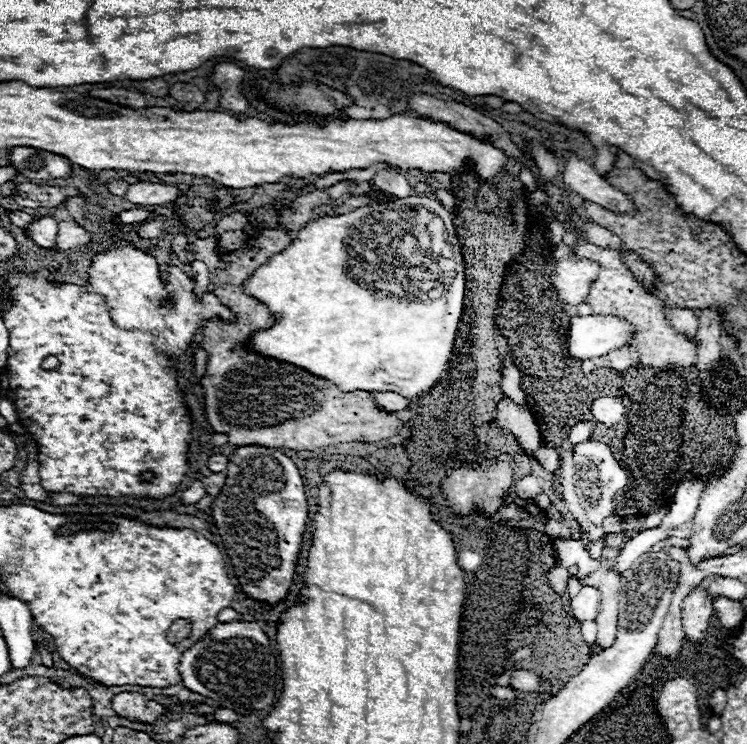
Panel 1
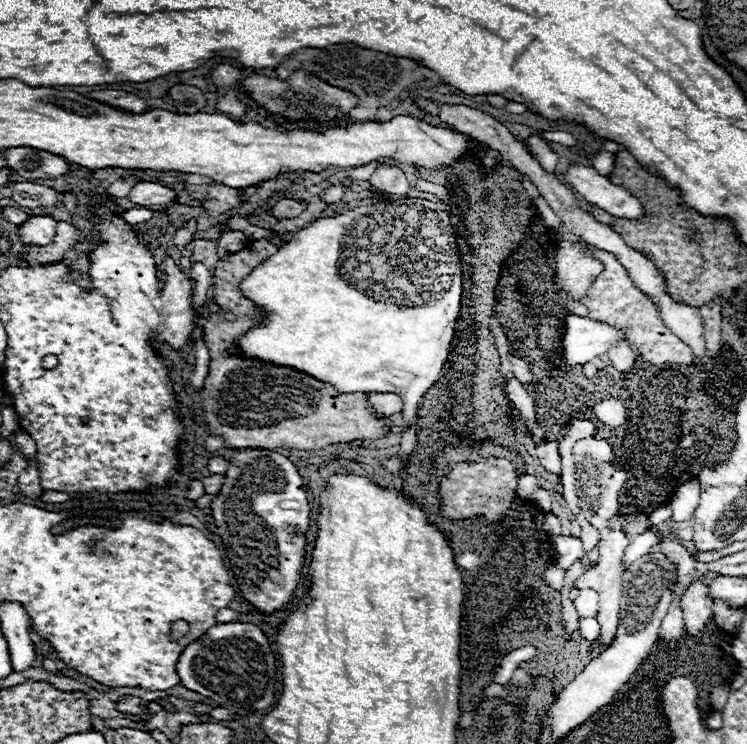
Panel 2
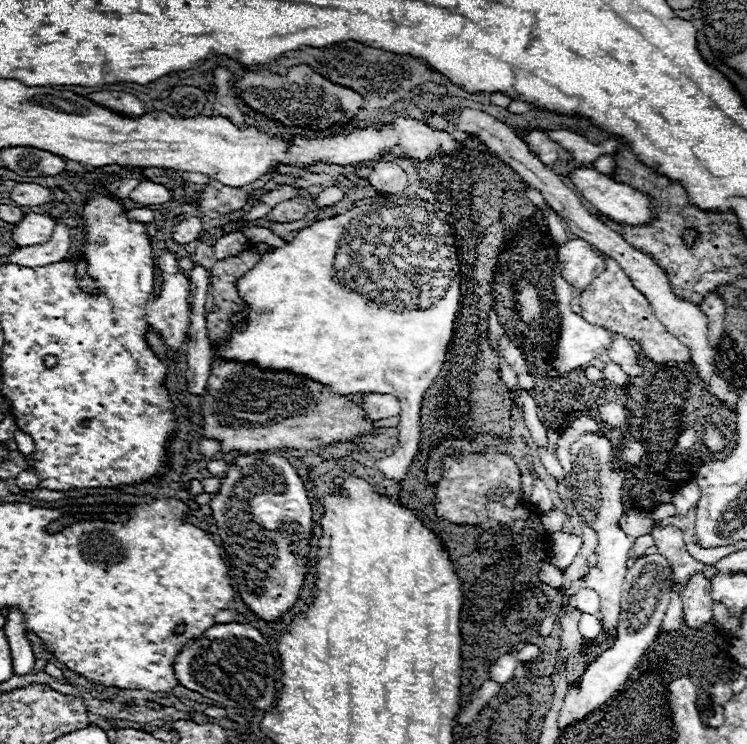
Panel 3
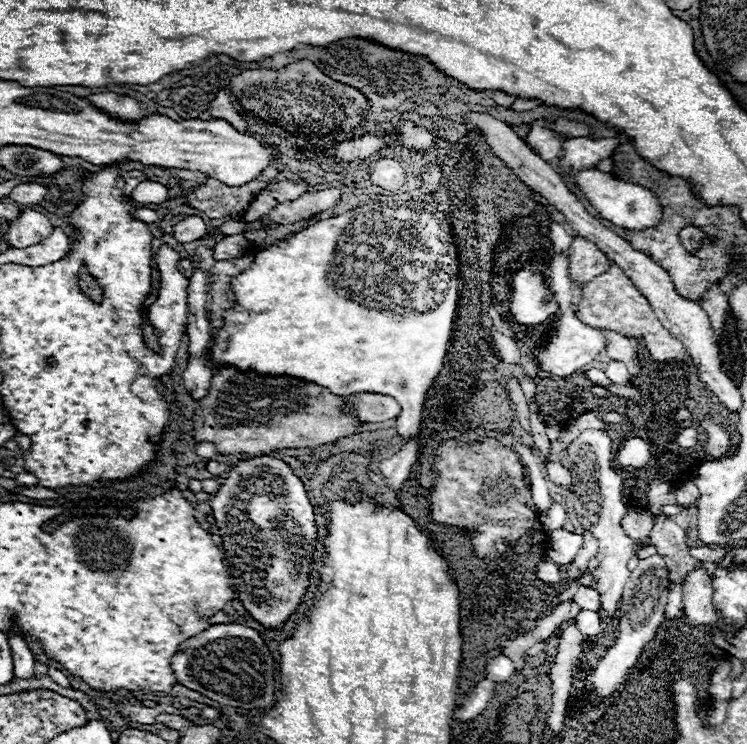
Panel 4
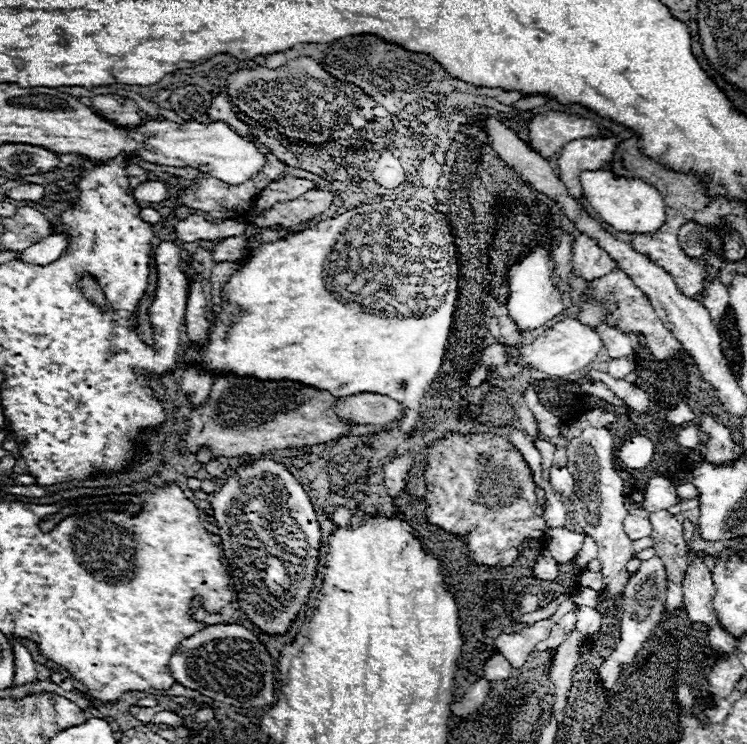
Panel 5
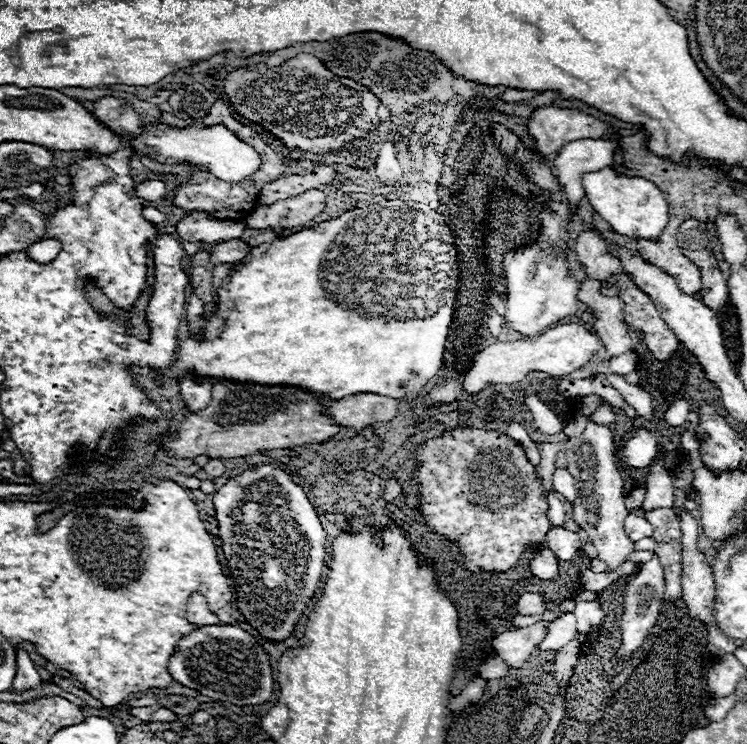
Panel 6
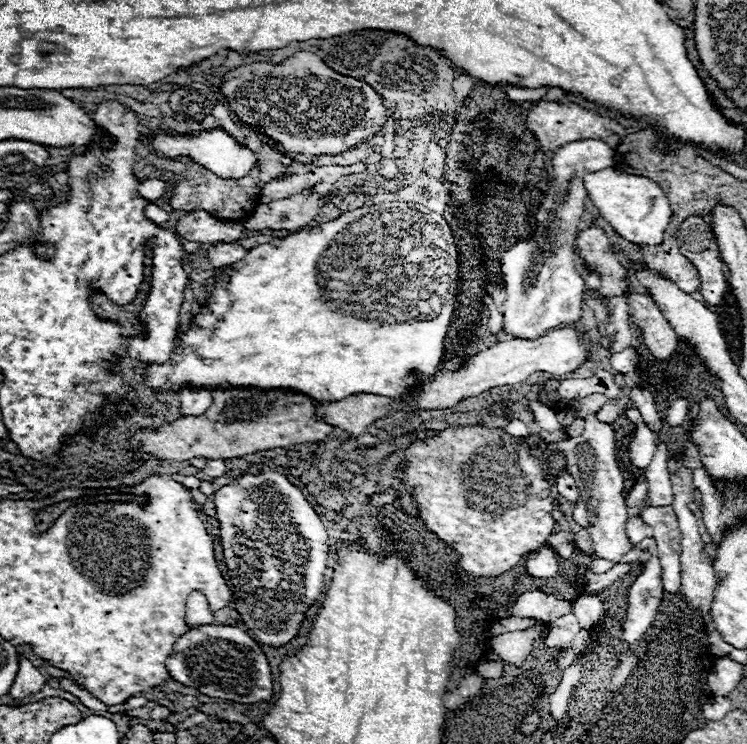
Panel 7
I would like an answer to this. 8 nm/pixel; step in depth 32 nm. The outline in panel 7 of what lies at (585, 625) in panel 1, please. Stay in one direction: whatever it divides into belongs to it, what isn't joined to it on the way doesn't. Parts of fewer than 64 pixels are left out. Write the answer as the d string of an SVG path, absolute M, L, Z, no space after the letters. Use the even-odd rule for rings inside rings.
M586 592L576 600L576 610L574 610L578 622L582 628L590 630L600 618L602 618L602 600L600 592Z

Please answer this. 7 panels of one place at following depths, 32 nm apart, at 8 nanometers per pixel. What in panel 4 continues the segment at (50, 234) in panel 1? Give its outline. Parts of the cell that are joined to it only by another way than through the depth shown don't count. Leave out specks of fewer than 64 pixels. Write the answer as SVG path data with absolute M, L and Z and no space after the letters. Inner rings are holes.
M32 208L20 210L20 216L10 222L6 220L6 224L6 242L10 248L26 248L42 242L48 238L48 234L52 234L52 222Z

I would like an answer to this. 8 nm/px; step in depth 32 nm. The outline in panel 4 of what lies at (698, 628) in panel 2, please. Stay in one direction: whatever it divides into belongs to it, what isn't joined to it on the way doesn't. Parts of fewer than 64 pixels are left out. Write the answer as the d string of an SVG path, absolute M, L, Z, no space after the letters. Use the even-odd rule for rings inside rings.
M700 564L684 580L684 612L686 620L692 626L716 622L712 594L714 594L712 578L708 576L704 564Z

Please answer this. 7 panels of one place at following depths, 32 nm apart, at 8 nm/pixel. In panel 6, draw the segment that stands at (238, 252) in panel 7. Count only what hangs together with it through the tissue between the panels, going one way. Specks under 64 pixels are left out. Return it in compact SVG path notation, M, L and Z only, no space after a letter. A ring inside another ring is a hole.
M240 238L220 242L210 250L210 262L214 266L218 266L218 264L234 264L234 262L242 260L248 252L250 252L250 248Z

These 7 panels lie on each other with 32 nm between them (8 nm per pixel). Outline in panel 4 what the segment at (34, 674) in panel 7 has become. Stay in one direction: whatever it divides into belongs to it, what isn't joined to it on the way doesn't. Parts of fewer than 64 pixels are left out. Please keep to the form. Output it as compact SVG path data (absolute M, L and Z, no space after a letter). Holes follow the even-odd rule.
M12 630L8 634L8 640L10 640L10 646L12 646L12 654L14 654L14 674L18 680L24 680L24 678L32 678L34 676L34 658L32 658L32 652L28 650L24 638Z

